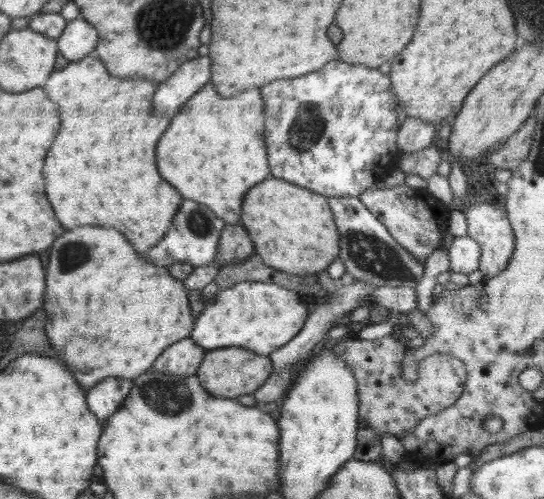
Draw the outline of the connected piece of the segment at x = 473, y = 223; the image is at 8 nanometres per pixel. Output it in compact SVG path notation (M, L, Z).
M500 200L489 204L470 204L469 208L465 209L464 215L468 223L468 236L473 238L481 248L478 269L487 278L495 277L507 268L515 248L514 234L504 204Z

